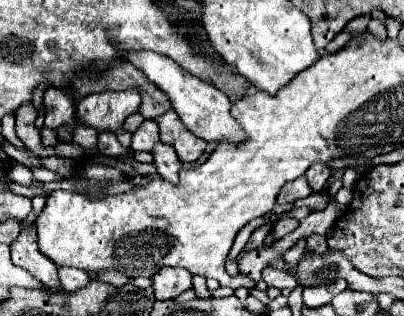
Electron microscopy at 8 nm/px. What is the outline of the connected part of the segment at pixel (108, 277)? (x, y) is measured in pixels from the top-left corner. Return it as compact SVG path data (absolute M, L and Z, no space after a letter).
M116 270L101 272L95 276L95 279L117 286L118 288L129 282L129 278L127 276Z

